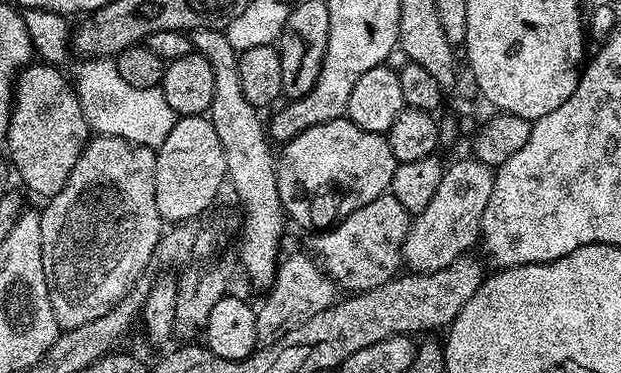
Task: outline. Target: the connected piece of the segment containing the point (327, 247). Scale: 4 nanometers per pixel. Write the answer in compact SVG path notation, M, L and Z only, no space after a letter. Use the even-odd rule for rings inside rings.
M386 192L379 195L375 200L371 200L371 204L363 204L363 208L351 212L332 228L324 232L314 233L312 235L313 249L311 250L319 259L324 272L333 279L342 291L343 289L345 289L345 292L370 290L398 277L403 266L401 249L407 240L410 225L411 216L408 214L407 208L403 208L403 204L399 204L399 200L395 200L393 194Z

